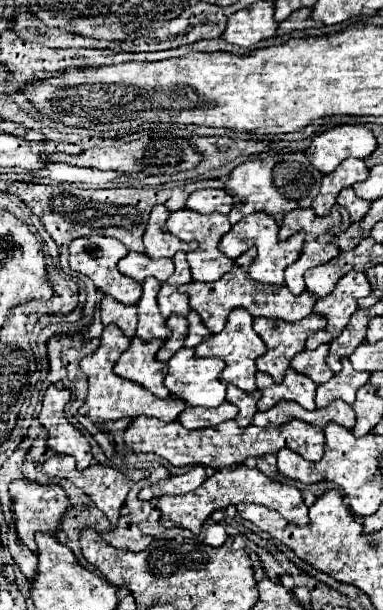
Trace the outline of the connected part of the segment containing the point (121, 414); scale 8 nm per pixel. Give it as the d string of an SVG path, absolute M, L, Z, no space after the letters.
M109 324L103 330L101 336L101 346L95 354L87 356L81 360L79 368L89 376L89 396L85 400L85 404L79 408L79 414L89 416L89 418L103 418L103 420L119 420L119 418L137 418L137 416L149 416L149 418L159 418L163 422L175 422L177 416L185 410L185 402L181 398L169 396L159 400L157 396L153 396L145 386L139 386L135 382L129 382L121 376L117 376L113 372L115 362L119 360L119 356L129 348L129 338L123 334L123 330L119 330L115 324Z

